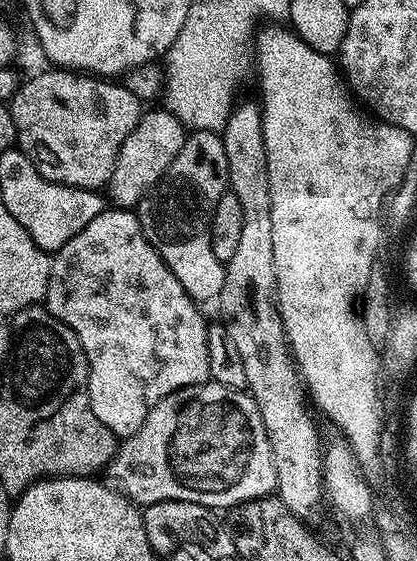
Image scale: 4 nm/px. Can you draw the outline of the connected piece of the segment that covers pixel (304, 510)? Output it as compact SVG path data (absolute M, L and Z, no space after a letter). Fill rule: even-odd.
M256 102L241 103L230 110L227 121L225 122L224 131L220 132L221 140L223 141L223 151L227 153L227 169L229 170L229 186L228 190L235 196L239 197L239 206L243 209L243 229L239 236L239 246L235 248L235 254L231 257L231 261L225 264L225 280L223 281L223 289L219 296L219 304L221 303L220 318L225 324L227 333L231 333L231 341L235 344L235 349L239 349L239 357L243 357L243 369L247 372L248 392L253 396L255 405L259 409L259 413L263 417L263 423L267 429L267 435L271 441L273 449L273 460L275 461L275 473L277 474L277 486L275 488L276 498L281 498L281 503L290 512L292 518L302 521L310 521L321 511L321 503L323 507L323 496L325 495L325 471L321 467L323 458L323 442L317 437L317 427L313 424L313 419L309 416L305 409L305 397L301 393L303 390L303 379L299 374L299 368L291 354L291 348L285 337L285 325L281 322L281 313L277 309L277 278L275 277L275 249L271 245L271 181L267 177L267 149L263 141L263 121L261 120L261 108Z

